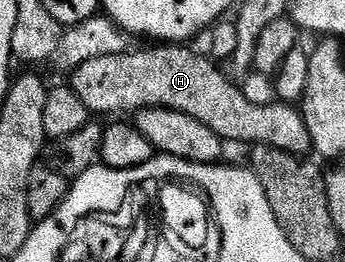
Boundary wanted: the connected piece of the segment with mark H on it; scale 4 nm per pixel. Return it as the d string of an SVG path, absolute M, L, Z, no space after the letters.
M157 43L152 47L153 49L137 49L134 48L132 51L126 51L120 53L119 55L103 55L99 59L87 59L87 63L83 63L79 68L72 70L71 77L73 77L73 81L71 80L71 88L75 91L75 95L79 95L79 99L83 99L83 103L87 103L87 107L89 108L90 114L97 115L97 113L129 113L129 115L137 114L140 109L170 109L171 111L183 111L183 115L191 115L191 119L199 119L199 123L207 123L207 127L211 127L211 131L215 131L215 135L219 135L222 139L222 142L229 143L229 141L242 141L243 144L249 145L248 147L256 147L258 145L270 145L271 147L275 147L276 149L282 149L283 151L287 151L288 153L296 153L298 155L305 155L310 152L313 148L313 144L311 143L311 131L307 131L307 123L305 122L304 115L301 114L300 108L294 107L289 103L274 103L271 105L260 105L259 103L251 103L251 99L247 99L247 95L245 94L244 88L234 78L230 77L228 72L224 68L219 67L218 62L210 59L204 52L196 53L195 50L189 49L193 47L186 47L181 43Z

